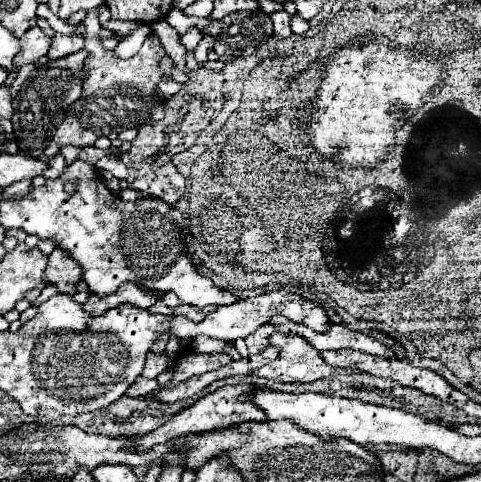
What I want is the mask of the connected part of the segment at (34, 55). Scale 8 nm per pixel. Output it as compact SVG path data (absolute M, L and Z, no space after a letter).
M39 26L29 28L25 32L25 36L19 38L19 42L21 42L21 52L15 56L15 64L17 66L35 64L41 56L47 54L47 50L51 46L51 38L45 36Z

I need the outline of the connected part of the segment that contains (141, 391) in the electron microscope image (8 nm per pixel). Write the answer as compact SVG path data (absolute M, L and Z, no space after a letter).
M139 376L137 382L127 390L127 396L131 398L145 398L145 396L151 396L159 390L159 384L157 380L151 380L151 378L145 378L145 376Z

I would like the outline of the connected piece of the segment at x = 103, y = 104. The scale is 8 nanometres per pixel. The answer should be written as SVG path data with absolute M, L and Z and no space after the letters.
M155 34L147 36L139 52L125 60L115 54L115 50L103 48L99 38L85 38L85 50L89 52L85 60L85 80L83 80L83 94L71 106L65 122L57 126L53 140L45 148L45 156L53 158L63 146L73 144L79 148L93 146L97 138L109 136L111 132L121 132L129 128L139 128L147 122L157 122L165 116L165 100L157 92L157 84L161 78L171 78L175 62L167 56L161 48L159 38Z

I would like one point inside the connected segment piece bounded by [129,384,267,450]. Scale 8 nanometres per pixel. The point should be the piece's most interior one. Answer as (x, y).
(223, 408)

